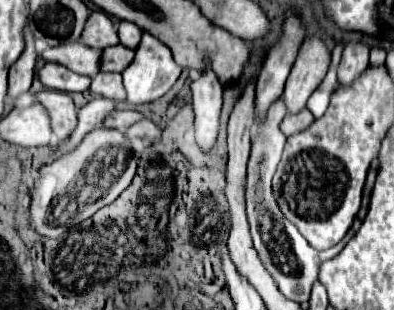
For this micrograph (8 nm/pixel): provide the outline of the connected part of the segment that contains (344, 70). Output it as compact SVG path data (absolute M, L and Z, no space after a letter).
M349 42L343 48L341 64L337 70L337 78L343 84L353 82L365 68L369 66L369 44L367 42Z

